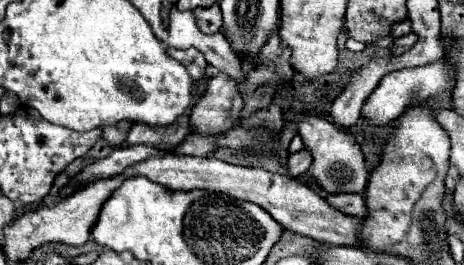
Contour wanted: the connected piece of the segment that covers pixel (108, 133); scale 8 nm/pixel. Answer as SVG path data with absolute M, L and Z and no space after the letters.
M120 122L120 128L118 126L108 126L108 128L100 128L100 132L102 132L102 140L106 140L112 148L116 148L118 144L122 146L122 142L124 142L124 136L128 134L128 128L130 128L132 124L124 124L124 122Z

